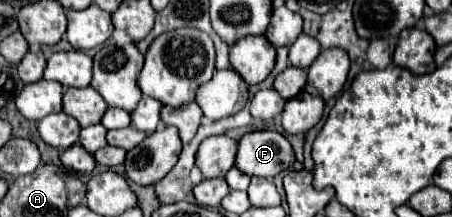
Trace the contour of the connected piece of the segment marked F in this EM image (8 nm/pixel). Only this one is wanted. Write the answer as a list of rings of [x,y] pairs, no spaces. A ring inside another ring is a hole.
[[[252,131],[238,143],[236,167],[246,175],[276,177],[294,163],[294,149],[288,139],[276,131]]]

